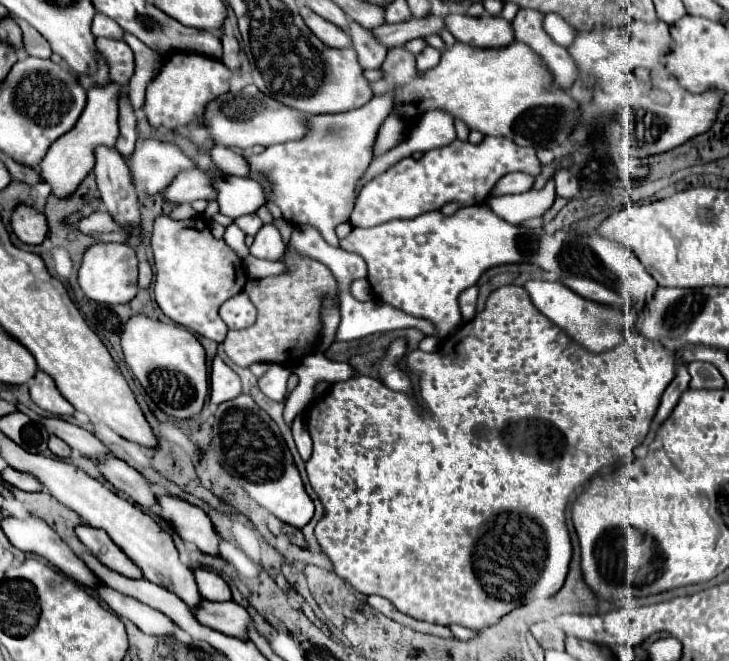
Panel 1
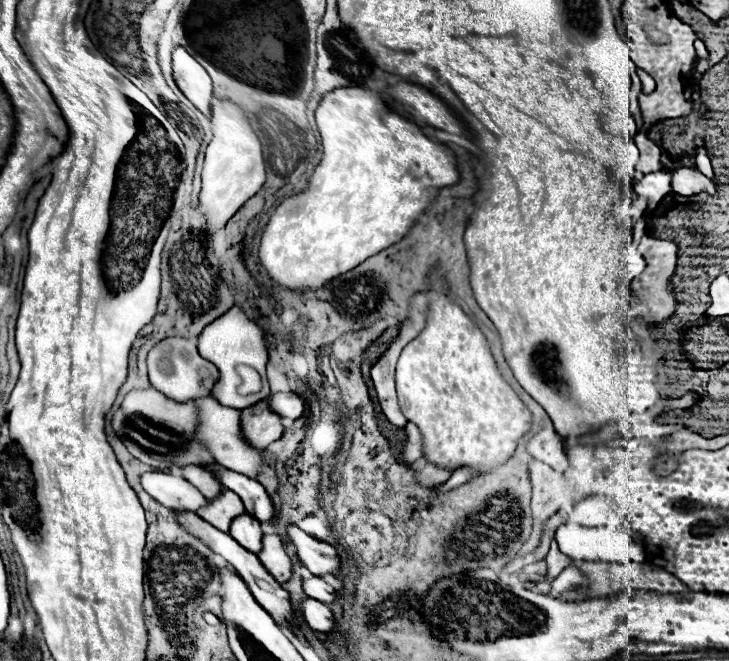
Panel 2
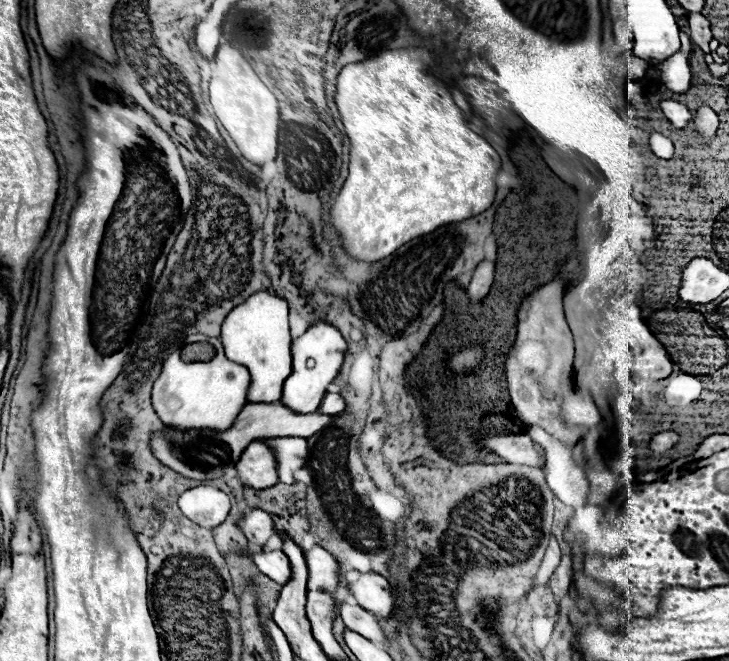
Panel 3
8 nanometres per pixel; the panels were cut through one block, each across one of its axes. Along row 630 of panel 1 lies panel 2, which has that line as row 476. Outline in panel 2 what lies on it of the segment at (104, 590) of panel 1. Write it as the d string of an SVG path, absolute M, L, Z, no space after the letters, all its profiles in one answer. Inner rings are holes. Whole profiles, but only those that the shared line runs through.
M146 472L142 476L142 486L152 498L156 498L170 510L196 514L198 508L204 508L208 504L208 500L198 492L198 488L194 488L188 480L172 474Z

